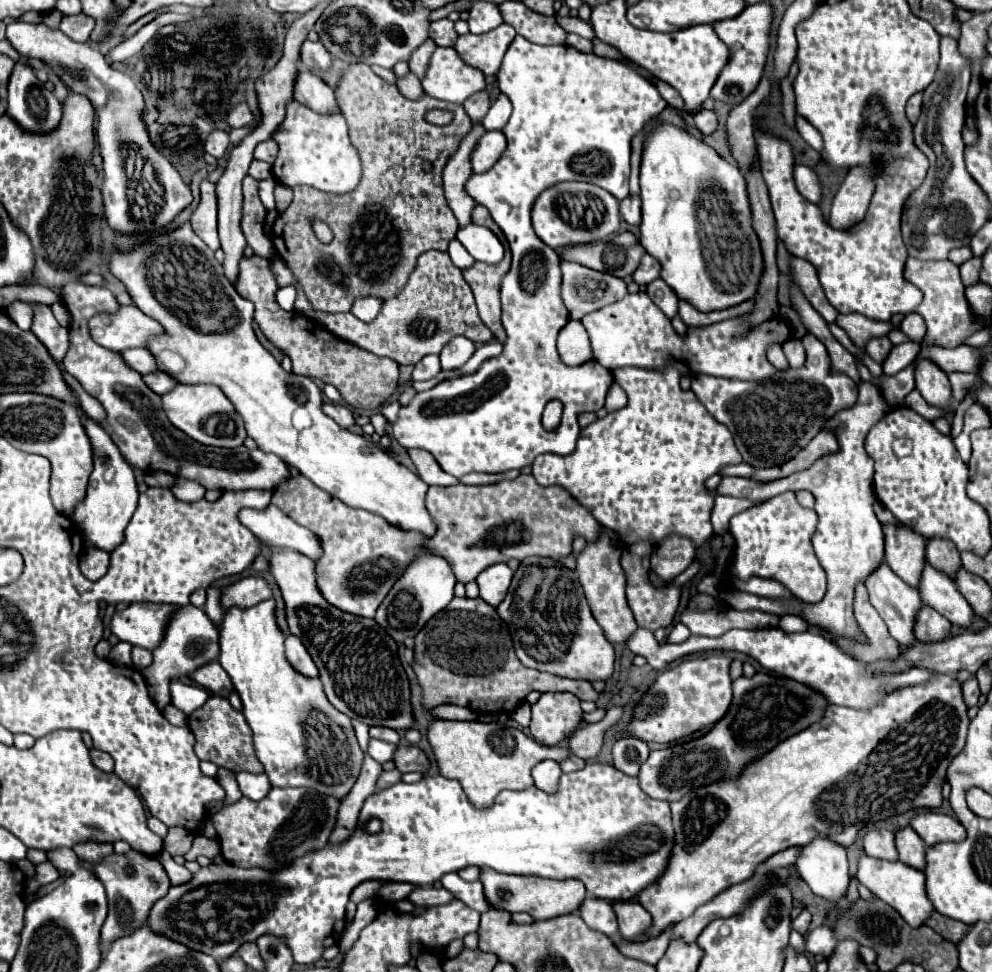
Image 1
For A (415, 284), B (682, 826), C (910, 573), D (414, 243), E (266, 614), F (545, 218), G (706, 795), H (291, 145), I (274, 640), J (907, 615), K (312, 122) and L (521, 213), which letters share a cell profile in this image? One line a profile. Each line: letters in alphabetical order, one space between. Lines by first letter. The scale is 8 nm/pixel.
A
B G
C
D
E I
F
H K
J
L

